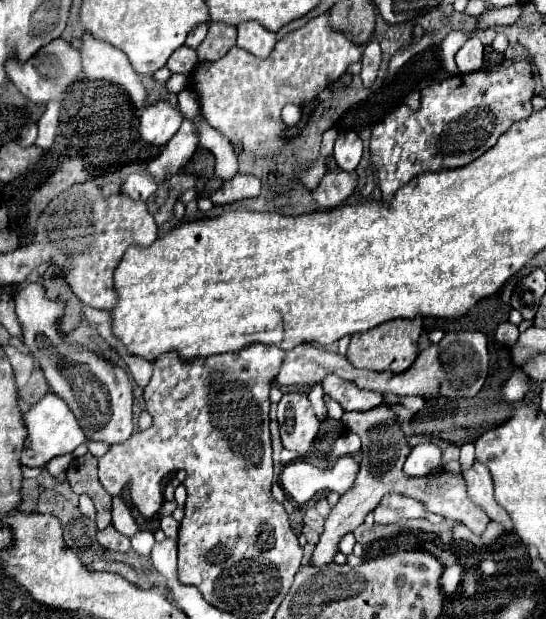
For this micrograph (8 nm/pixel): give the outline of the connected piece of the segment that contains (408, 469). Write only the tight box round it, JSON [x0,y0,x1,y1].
[405,443,441,477]

